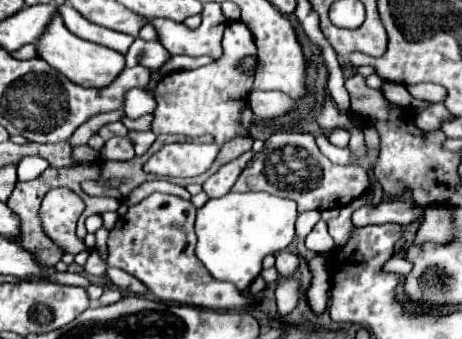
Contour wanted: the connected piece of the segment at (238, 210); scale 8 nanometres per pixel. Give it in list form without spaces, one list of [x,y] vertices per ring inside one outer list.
[[[228,193],[220,199],[208,199],[196,217],[196,257],[214,273],[212,277],[230,281],[244,291],[260,275],[262,259],[292,243],[296,215],[294,201],[270,193]]]

